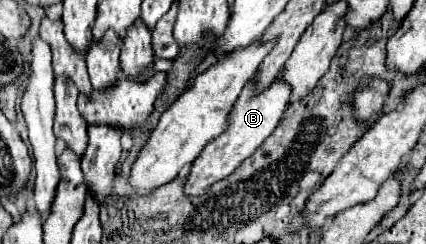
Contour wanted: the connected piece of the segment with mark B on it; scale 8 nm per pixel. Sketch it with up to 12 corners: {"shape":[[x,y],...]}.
{"shape":[[248,82],[228,128],[192,162],[184,192],[202,196],[276,130],[292,90]]}

